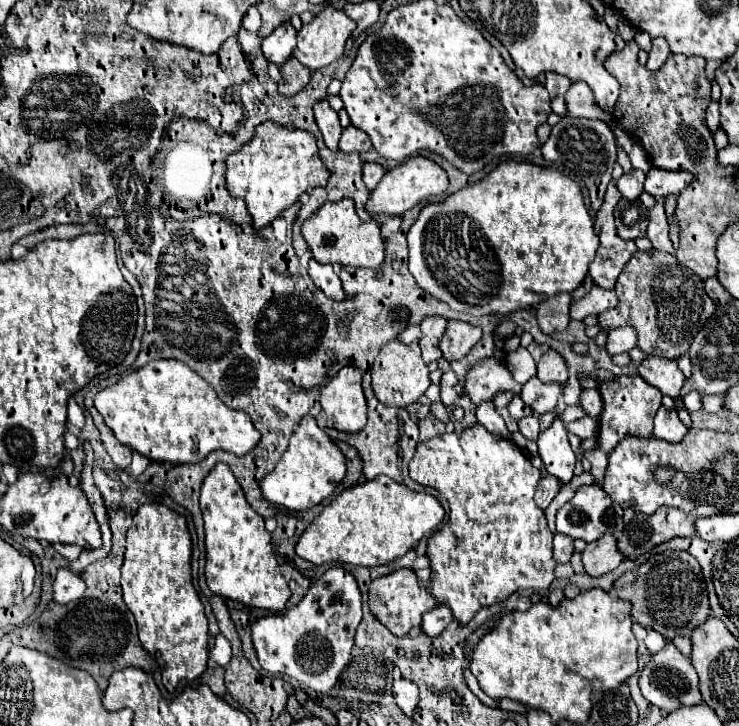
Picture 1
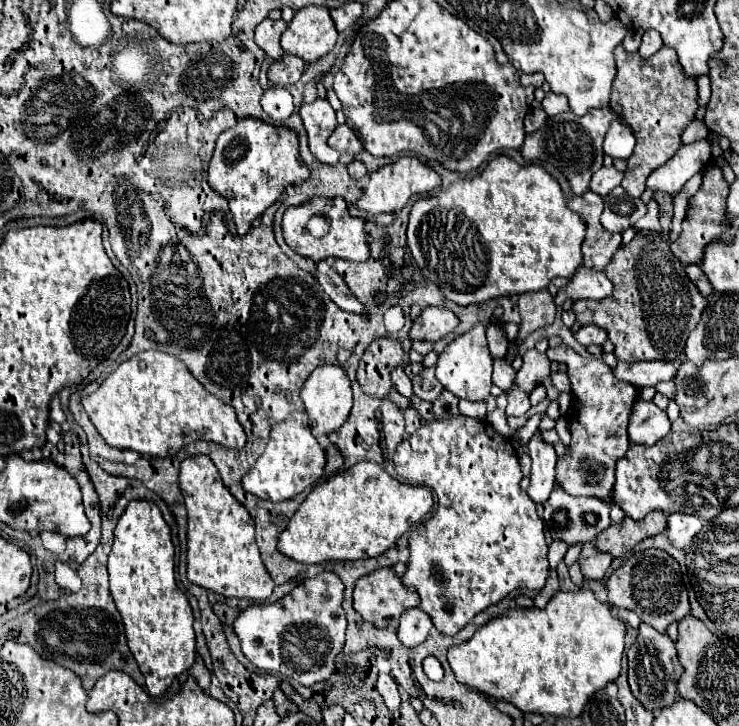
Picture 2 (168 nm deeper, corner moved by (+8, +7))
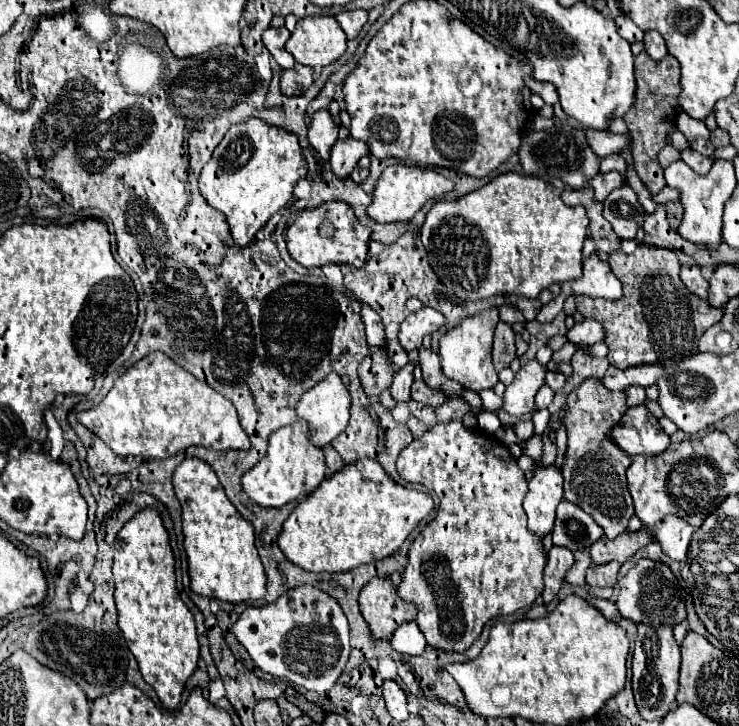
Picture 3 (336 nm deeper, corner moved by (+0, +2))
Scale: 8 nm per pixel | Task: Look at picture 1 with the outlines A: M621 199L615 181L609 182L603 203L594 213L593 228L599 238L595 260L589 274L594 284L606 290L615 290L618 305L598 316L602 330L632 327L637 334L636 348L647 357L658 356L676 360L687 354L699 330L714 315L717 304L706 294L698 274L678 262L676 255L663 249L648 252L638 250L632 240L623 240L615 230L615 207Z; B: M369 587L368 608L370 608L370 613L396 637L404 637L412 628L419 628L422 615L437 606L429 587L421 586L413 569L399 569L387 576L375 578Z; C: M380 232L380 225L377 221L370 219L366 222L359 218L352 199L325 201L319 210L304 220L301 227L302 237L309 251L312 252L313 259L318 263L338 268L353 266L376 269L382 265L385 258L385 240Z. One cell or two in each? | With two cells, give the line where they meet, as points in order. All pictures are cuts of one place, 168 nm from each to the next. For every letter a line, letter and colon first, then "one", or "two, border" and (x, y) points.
A: two, border (638, 250), (627, 260), (615, 279), (615, 289)
B: one
C: one

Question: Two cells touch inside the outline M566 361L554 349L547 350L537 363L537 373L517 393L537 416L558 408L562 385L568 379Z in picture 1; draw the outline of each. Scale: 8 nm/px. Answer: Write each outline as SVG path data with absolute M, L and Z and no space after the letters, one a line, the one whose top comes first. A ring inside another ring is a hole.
M554 349L547 350L540 361L537 363L537 373L535 376L543 384L563 385L568 379L568 367L566 361L559 356Z
M537 376L530 378L522 385L522 390L517 393L524 404L526 404L537 416L546 414L558 408L561 404L562 385L543 384Z

